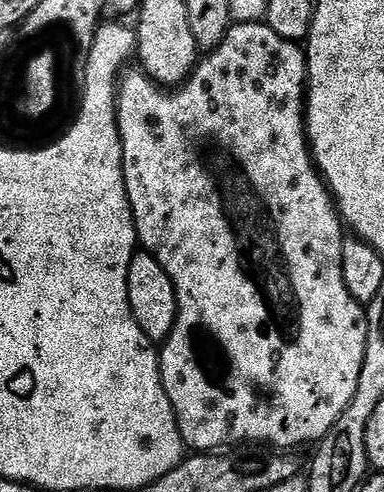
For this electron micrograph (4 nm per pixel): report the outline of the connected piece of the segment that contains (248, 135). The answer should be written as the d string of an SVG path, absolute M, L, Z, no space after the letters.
M243 21L231 24L220 47L209 50L195 65L193 73L173 91L157 85L141 71L128 73L121 78L116 98L124 187L128 191L139 246L168 271L168 279L172 279L176 291L176 323L161 342L158 362L164 391L174 408L182 440L194 451L218 451L221 445L238 445L241 441L275 445L278 451L294 451L297 445L313 446L332 431L336 419L344 415L348 403L352 403L352 395L356 395L360 371L366 361L368 323L367 310L356 303L348 295L348 287L344 287L344 267L340 267L344 222L334 196L314 164L314 154L306 139L305 48L299 42L280 39L280 35L262 21Z

